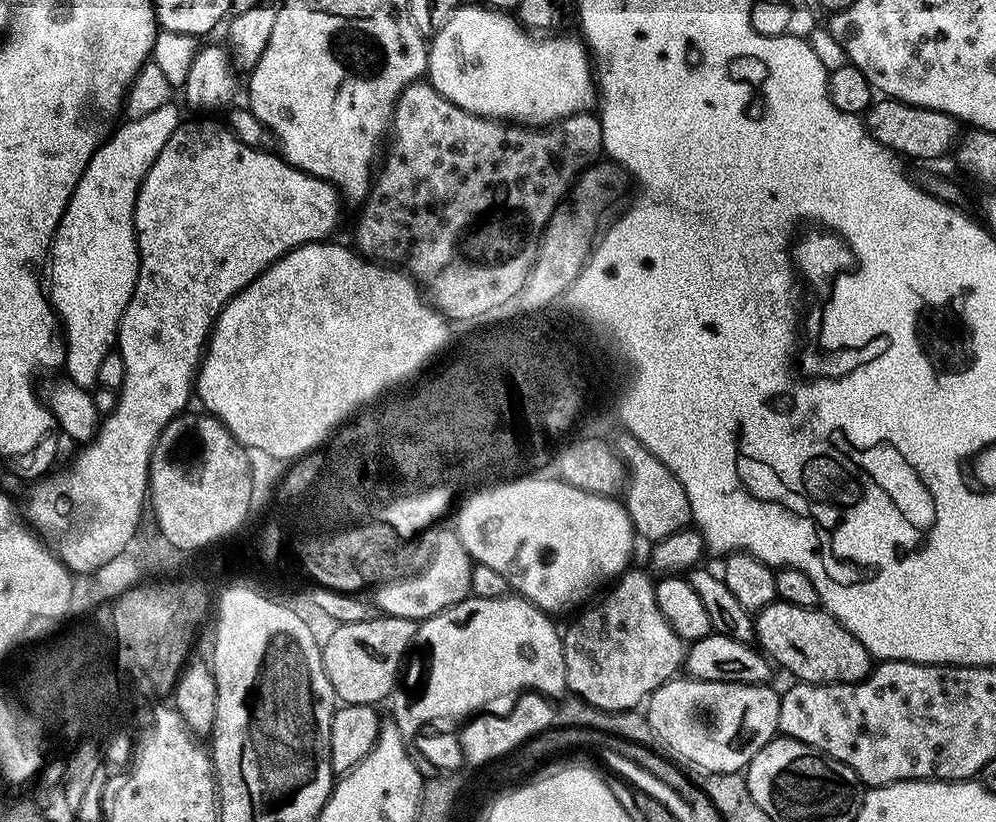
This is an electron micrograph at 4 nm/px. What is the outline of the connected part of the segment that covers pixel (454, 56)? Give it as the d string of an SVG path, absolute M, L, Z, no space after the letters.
M461 3L450 18L437 27L440 29L436 37L433 40L431 37L428 44L426 80L434 90L438 90L438 94L442 94L442 98L475 116L515 122L520 126L555 124L567 116L587 112L597 103L598 85L594 79L594 60L588 45L579 35L548 34L541 38L525 28L515 15L480 4Z

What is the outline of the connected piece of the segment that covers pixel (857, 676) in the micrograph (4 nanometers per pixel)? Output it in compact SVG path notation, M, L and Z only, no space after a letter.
M782 599L764 605L754 616L754 636L760 639L763 654L777 665L789 668L797 681L823 685L823 680L855 684L867 677L874 667L873 657L852 633L827 610L819 607L803 608L787 604Z

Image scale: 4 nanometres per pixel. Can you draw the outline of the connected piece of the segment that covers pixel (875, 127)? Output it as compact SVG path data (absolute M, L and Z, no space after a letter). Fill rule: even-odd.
M880 98L880 101L877 99L872 102L862 119L864 127L878 143L901 157L913 156L916 160L936 160L948 151L951 153L957 147L956 135L961 128L955 116L891 98Z

